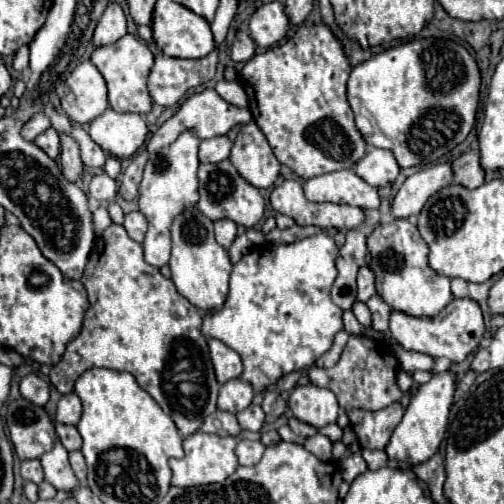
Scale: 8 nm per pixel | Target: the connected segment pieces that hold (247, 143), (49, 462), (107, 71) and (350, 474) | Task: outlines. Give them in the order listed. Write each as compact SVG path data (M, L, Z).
M252 122L252 130L240 128L230 162L236 166L240 176L256 188L270 188L280 172L280 162L256 122Z
M56 440L54 448L46 452L40 458L40 462L44 468L44 480L48 480L54 488L72 492L72 488L78 486L78 478L74 476L70 462L68 462L68 450L64 450L60 440Z
M126 34L124 38L116 40L114 44L98 46L98 48L94 48L90 60L104 76L104 80L108 84L108 100L116 112L136 112L136 114L150 112L152 98L148 94L146 80L148 80L148 74L154 66L154 54L140 38Z
M354 452L354 454L350 454L350 456L346 456L342 460L342 478L346 482L352 482L356 476L360 476L366 470L368 468L366 468L366 462L364 462L364 458L362 458L360 452Z

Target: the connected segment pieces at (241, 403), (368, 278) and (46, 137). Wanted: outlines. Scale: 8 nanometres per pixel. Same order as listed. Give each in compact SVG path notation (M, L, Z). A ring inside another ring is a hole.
M234 378L228 380L220 386L218 392L218 408L226 410L226 412L240 412L244 408L250 406L254 398L254 388L250 382L244 382L242 378Z
M362 266L358 272L358 300L366 302L370 296L376 294L376 286L374 286L374 274L370 270L370 266Z
M48 128L46 132L42 132L34 144L38 144L50 158L58 158L60 156L60 138L58 138L58 132L54 128Z

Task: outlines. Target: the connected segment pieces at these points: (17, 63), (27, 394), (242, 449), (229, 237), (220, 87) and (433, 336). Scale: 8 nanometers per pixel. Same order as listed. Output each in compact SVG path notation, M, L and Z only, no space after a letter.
M20 46L14 54L14 62L12 62L12 68L22 72L24 68L28 68L28 46Z
M28 374L26 380L20 380L20 396L36 406L44 406L50 396L50 386L38 374Z
M240 440L236 446L236 456L240 466L254 466L256 462L260 462L264 448L266 446L260 440Z
M222 218L222 220L214 222L214 228L216 228L218 244L228 248L232 244L232 240L236 238L236 224L232 220L228 220L228 218Z
M220 80L216 84L216 92L230 104L238 106L238 108L246 108L248 106L248 96L242 88L240 82L232 82L232 80Z
M454 298L440 314L432 318L408 316L404 312L392 310L390 314L390 334L406 350L422 352L432 358L450 358L452 362L462 362L470 352L474 352L484 336L484 318L478 302L470 298Z

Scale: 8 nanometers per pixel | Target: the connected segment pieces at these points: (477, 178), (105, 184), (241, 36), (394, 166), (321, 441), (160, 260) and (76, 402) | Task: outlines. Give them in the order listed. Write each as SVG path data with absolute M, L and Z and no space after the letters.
M466 152L458 160L452 162L454 166L454 182L462 184L466 188L478 188L486 180L486 172L480 166L480 154L478 152Z
M106 172L102 174L96 174L90 182L90 196L100 200L102 204L108 204L108 202L114 202L116 200L116 190L118 190L118 184L114 178L110 178Z
M238 30L238 32L236 32L236 40L234 40L232 46L230 46L230 56L232 56L232 60L234 60L234 62L248 62L248 60L254 56L254 52L256 52L256 44L254 44L254 40L250 38L250 34Z
M372 148L358 164L356 164L356 174L364 178L368 184L382 188L394 184L394 180L400 174L400 166L390 150L380 150Z
M316 434L312 437L309 437L304 442L304 447L317 456L320 460L330 460L330 450L332 450L332 442L328 440L328 437L322 434Z
M184 130L170 146L160 148L148 158L144 180L140 184L140 212L148 220L148 232L142 242L148 264L160 268L170 260L170 224L188 206L198 202L198 146L200 138L192 130Z
M70 392L70 394L64 394L58 402L58 410L56 410L56 420L60 424L70 424L70 426L76 426L78 420L82 416L82 402L80 398Z

